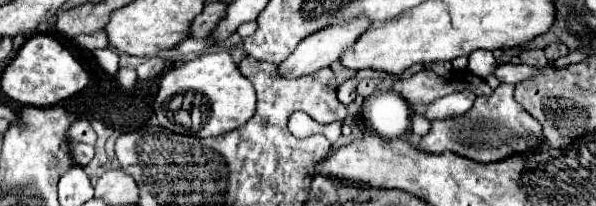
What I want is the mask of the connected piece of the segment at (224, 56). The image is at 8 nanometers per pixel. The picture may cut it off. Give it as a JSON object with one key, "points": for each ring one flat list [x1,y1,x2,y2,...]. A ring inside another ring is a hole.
{"points":[[216,51,172,67,160,81,154,111,160,125,172,133,218,137,244,125,254,115,256,91,240,73,232,55,228,51]]}

